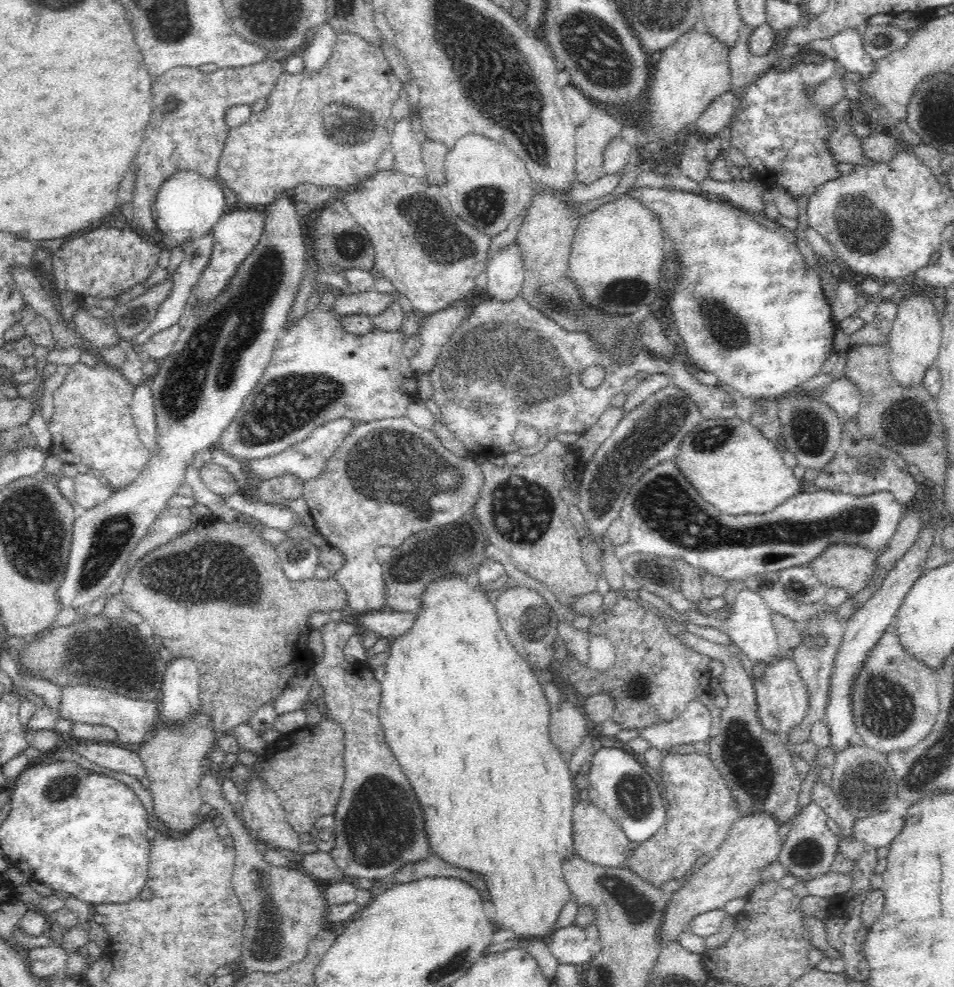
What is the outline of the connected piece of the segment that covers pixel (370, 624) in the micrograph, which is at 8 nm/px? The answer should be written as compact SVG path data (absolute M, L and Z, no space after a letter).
M383 609L356 617L355 622L359 630L369 630L378 636L396 639L412 630L416 616L417 613L398 613Z

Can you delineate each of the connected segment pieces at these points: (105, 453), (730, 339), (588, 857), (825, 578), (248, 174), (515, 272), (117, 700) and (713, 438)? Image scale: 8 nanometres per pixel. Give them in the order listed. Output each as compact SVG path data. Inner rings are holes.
M103 360L95 367L88 367L80 362L70 365L63 383L53 395L54 413L47 423L52 438L48 453L58 456L63 464L74 464L100 472L113 490L120 490L132 484L137 476L140 476L140 472L146 468L151 456L151 451L139 439L138 428L134 422L130 406L134 390L122 376L119 368L112 368Z
M632 188L626 196L630 196L633 200L642 202L644 206L659 216L660 222L663 224L665 231L665 240L667 242L666 253L670 254L674 251L676 259L678 259L678 271L675 276L675 291L669 300L668 308L672 312L672 320L676 326L676 332L680 334L684 346L686 346L686 354L696 363L700 370L716 375L721 386L731 392L740 393L741 396L752 400L768 399L782 397L786 392L797 389L797 387L806 382L812 376L822 373L824 361L828 360L828 355L833 351L833 338L835 335L834 318L832 318L829 301L824 295L820 277L806 263L804 256L798 252L794 242L790 242L784 235L770 230L766 226L752 219L752 216L743 209L737 208L730 202L720 199L717 202L707 200L704 196L696 195L688 192L680 192L675 189L666 190L663 188Z
M578 800L572 814L572 836L575 853L587 863L606 868L622 868L628 863L626 851L630 841L619 824L608 818L589 800Z
M834 543L807 565L829 588L845 588L854 596L875 573L877 553L860 545Z
M351 32L337 33L336 46L332 56L328 58L328 62L318 70L318 72L298 72L294 74L283 72L276 84L272 87L271 93L267 96L266 108L263 112L254 113L246 124L242 124L239 128L229 130L220 162L218 162L218 176L220 180L228 186L228 188L236 195L236 203L248 204L248 206L268 206L272 205L277 199L284 197L294 198L294 192L299 185L314 185L324 188L336 187L339 191L345 192L360 182L375 176L379 171L377 163L383 151L391 147L391 133L386 129L386 122L390 120L394 101L399 97L401 82L390 72L390 64L386 62L381 47L374 46L371 42L364 40L357 34Z
M518 243L509 245L492 254L486 270L487 286L481 297L508 302L523 289L523 257Z
M66 685L61 689L59 718L65 718L73 723L109 726L118 735L116 741L118 745L131 749L137 748L158 730L156 725L159 702L157 700L136 700L132 697L122 696L117 692L108 692L105 688L88 685Z
M737 416L716 420L704 419L682 439L674 461L676 468L700 496L722 514L764 514L805 489L804 481L796 478L792 468L788 468L784 462L781 448L782 446L764 437L750 422L744 422Z

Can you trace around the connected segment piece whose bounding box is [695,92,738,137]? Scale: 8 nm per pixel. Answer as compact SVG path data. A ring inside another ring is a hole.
M726 92L717 96L697 118L698 131L717 136L731 122L738 101L734 94Z

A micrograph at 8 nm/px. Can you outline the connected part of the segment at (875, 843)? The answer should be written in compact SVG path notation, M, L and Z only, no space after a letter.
M884 811L864 818L857 818L852 825L853 838L874 848L888 847L904 826L902 817Z

